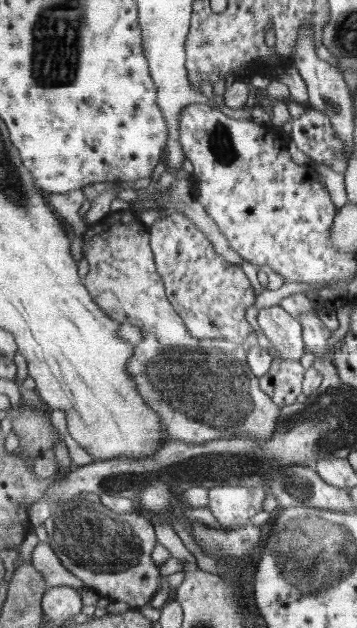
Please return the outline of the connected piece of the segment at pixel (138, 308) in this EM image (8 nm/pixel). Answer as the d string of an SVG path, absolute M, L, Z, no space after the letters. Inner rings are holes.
M127 205L115 206L102 221L82 235L83 254L90 266L90 271L84 278L89 293L105 314L120 324L128 322L136 326L143 334L143 339L129 362L129 375L135 378L134 381L146 402L160 414L169 440L201 445L227 436L272 439L282 407L275 404L267 393L261 392L259 377L248 364L247 350L244 350L243 344L218 338L218 347L217 338L202 339L191 334L184 318L169 301L164 278L157 270L150 227L139 221L139 214L140 211L135 213L135 210Z

